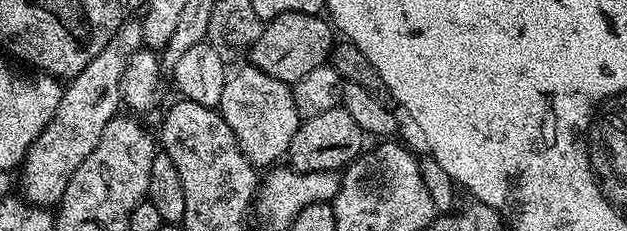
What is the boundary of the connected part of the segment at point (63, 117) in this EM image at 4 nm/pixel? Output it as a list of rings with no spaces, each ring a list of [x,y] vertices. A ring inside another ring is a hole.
[[[131,19],[118,28],[110,45],[84,67],[75,77],[65,82],[62,98],[44,131],[32,143],[20,166],[22,173],[21,196],[32,205],[43,207],[57,206],[64,195],[64,187],[68,187],[68,179],[72,179],[72,171],[92,155],[96,143],[100,143],[100,135],[104,135],[104,127],[113,117],[119,116],[118,104],[124,101],[122,95],[122,76],[130,64],[130,56],[143,48],[141,20]]]

